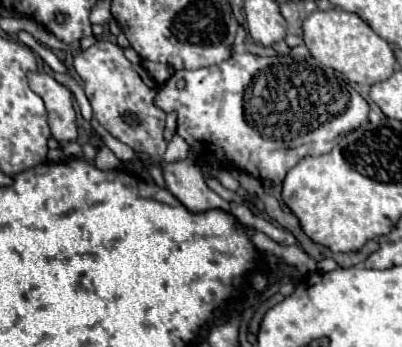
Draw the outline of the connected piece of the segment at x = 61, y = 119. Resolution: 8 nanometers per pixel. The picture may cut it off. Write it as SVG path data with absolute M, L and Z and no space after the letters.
M30 72L28 74L30 88L42 96L46 110L48 110L48 126L52 138L60 144L74 142L78 136L76 130L76 110L74 110L74 96L68 88L54 80L52 74L46 72Z

